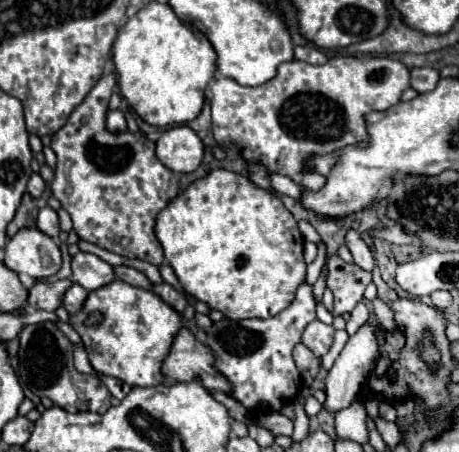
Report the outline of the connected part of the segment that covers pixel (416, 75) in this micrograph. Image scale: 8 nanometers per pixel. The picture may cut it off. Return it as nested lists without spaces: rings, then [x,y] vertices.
[[[415,67],[411,69],[411,87],[417,93],[427,93],[433,91],[433,87],[439,81],[439,73],[431,67]]]

